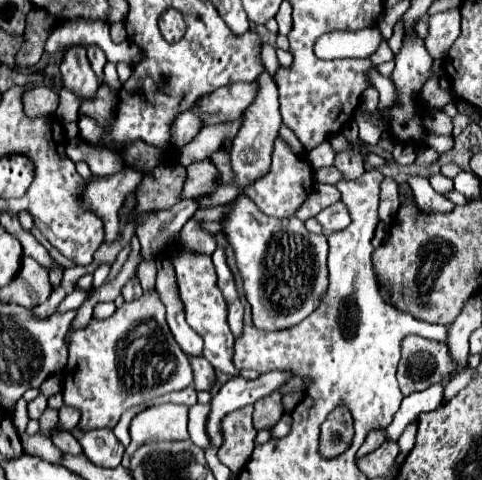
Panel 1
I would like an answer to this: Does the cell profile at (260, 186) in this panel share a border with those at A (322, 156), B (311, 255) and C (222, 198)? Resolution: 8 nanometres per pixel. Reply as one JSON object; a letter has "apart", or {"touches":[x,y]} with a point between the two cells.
{"A":{"touches":[309,163]},"B":{"touches":[261,210]},"C":{"touches":[265,171]}}

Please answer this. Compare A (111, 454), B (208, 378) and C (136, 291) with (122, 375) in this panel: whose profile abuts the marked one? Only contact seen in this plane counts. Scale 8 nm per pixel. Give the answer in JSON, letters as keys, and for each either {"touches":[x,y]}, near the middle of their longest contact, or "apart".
{"A":{"touches":[94,428]},"B":{"touches":[191,368]},"C":{"touches":[135,299]}}

